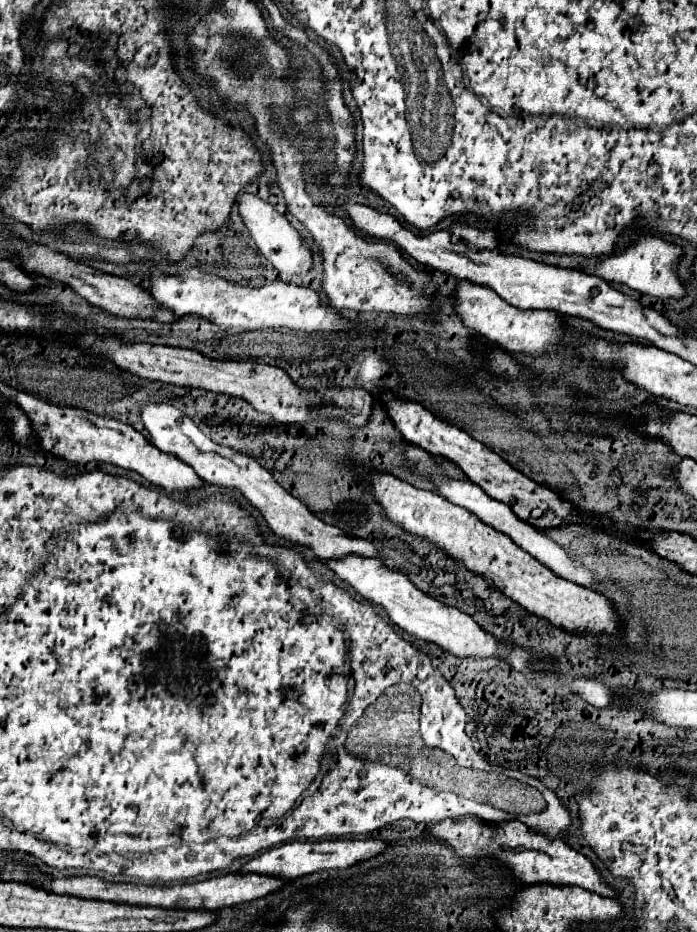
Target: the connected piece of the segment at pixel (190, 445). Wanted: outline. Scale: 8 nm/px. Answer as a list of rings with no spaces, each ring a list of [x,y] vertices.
[[[150,403],[142,409],[142,423],[148,429],[148,433],[152,435],[152,443],[164,451],[164,453],[172,453],[174,457],[178,457],[180,461],[184,461],[186,465],[190,465],[198,477],[202,477],[208,483],[214,485],[222,485],[222,487],[230,487],[230,489],[238,489],[266,519],[268,527],[282,539],[296,543],[296,545],[304,545],[314,549],[314,555],[320,557],[320,561],[328,561],[328,559],[344,559],[348,555],[360,555],[360,557],[376,557],[382,563],[384,557],[376,551],[376,547],[366,541],[366,539],[358,539],[352,537],[348,533],[344,533],[342,529],[324,523],[322,519],[318,519],[316,515],[312,515],[308,511],[308,507],[292,497],[288,491],[284,491],[270,475],[270,471],[266,471],[254,457],[234,451],[230,447],[222,447],[218,443],[214,443],[210,437],[206,437],[196,423],[186,417],[182,411],[178,411],[172,405],[166,403]]]

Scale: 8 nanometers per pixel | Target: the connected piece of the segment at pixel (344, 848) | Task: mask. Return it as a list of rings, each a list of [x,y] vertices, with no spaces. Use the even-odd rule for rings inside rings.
[[[332,839],[332,841],[294,841],[294,843],[284,843],[280,847],[274,847],[254,859],[250,859],[244,867],[242,873],[246,871],[254,871],[254,873],[266,873],[266,875],[276,875],[276,877],[284,877],[284,879],[296,879],[314,871],[322,871],[322,869],[346,869],[352,867],[356,863],[368,861],[372,857],[378,857],[384,849],[388,847],[386,841],[380,839]]]

